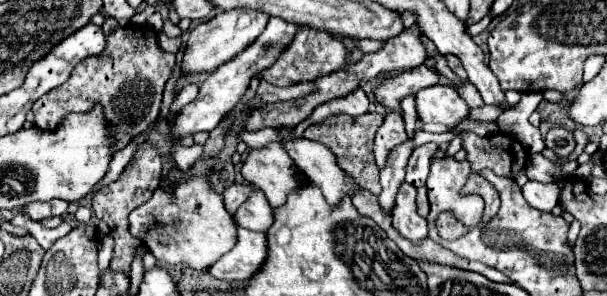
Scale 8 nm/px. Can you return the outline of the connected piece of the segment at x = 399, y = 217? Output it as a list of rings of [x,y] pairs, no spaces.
[[[402,183],[398,197],[396,197],[396,207],[392,213],[394,219],[394,229],[408,241],[420,243],[420,239],[426,239],[428,229],[426,229],[426,219],[422,219],[416,213],[416,187]]]

